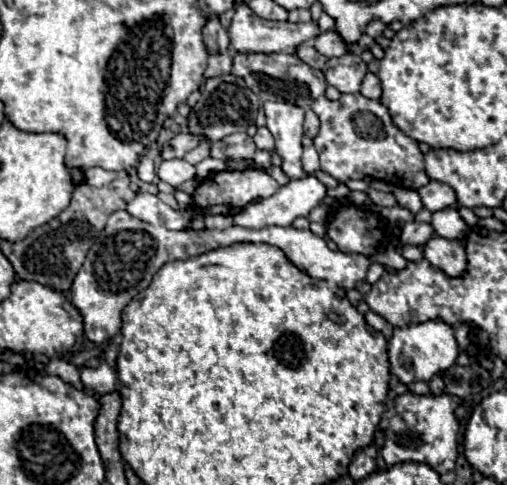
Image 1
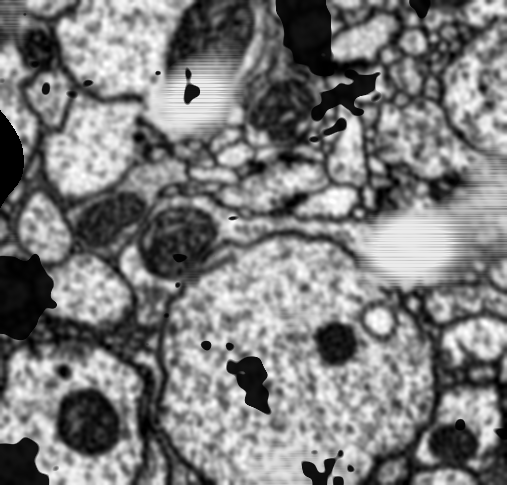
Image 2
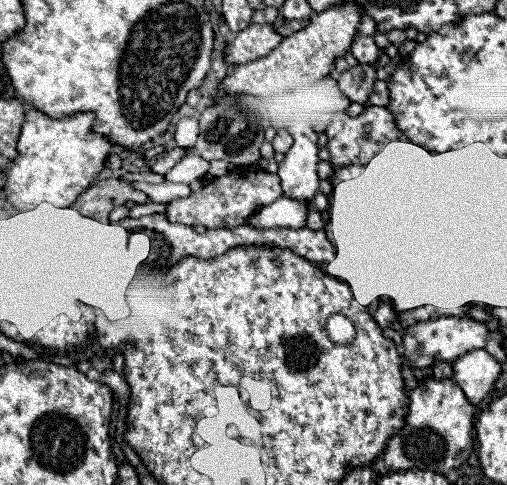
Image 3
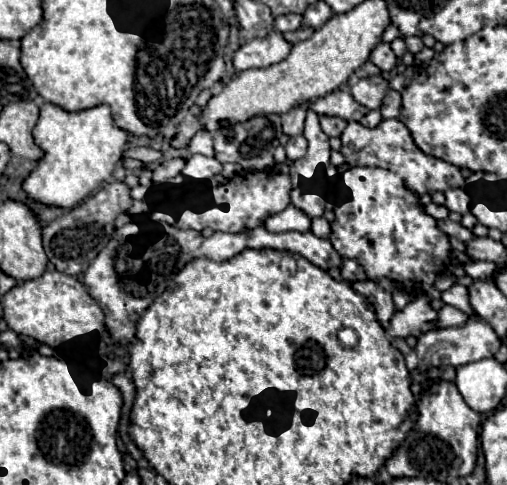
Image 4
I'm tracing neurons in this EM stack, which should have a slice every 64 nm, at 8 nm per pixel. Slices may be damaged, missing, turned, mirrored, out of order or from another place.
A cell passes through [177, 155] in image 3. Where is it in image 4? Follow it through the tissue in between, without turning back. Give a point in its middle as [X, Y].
[167, 170]

